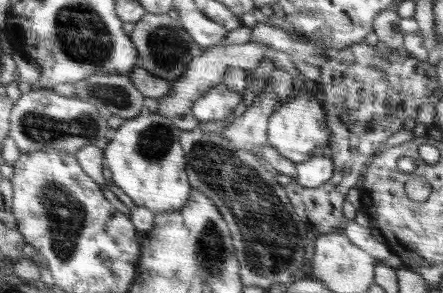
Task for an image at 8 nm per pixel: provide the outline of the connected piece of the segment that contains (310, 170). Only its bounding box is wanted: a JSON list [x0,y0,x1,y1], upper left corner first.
[295,152,333,189]

